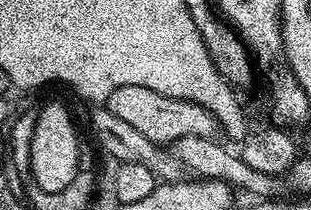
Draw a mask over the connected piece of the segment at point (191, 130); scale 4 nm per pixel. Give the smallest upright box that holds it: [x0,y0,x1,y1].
[106,86,218,146]

